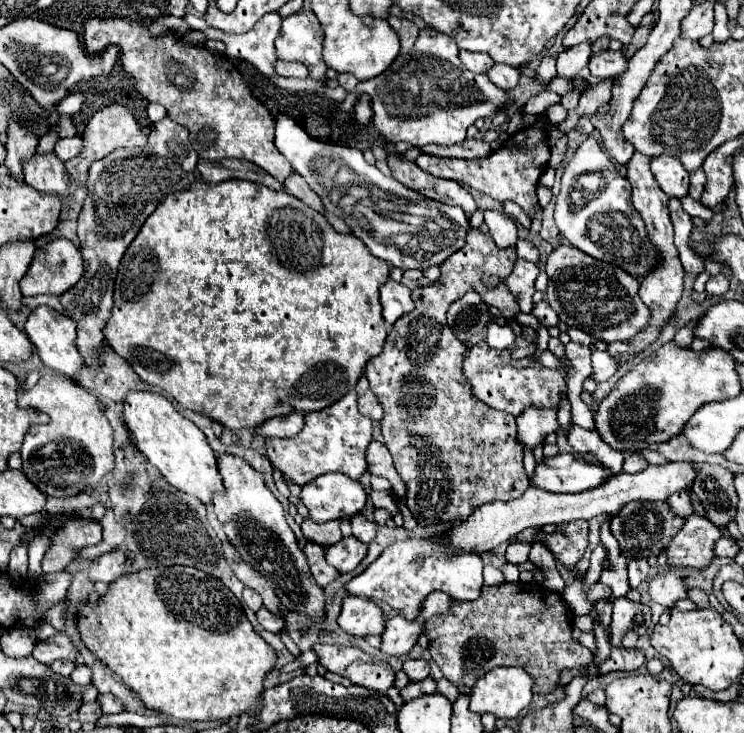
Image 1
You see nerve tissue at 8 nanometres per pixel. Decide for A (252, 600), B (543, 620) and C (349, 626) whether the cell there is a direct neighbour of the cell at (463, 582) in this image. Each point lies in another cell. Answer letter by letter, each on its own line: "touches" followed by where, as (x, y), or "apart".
A: apart
B: touches (471, 599)
C: touches (362, 596)

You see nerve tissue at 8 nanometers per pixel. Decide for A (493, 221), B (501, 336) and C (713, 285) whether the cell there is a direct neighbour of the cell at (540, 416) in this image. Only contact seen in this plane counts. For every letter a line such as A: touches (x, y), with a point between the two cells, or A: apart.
A: apart
B: apart
C: apart

